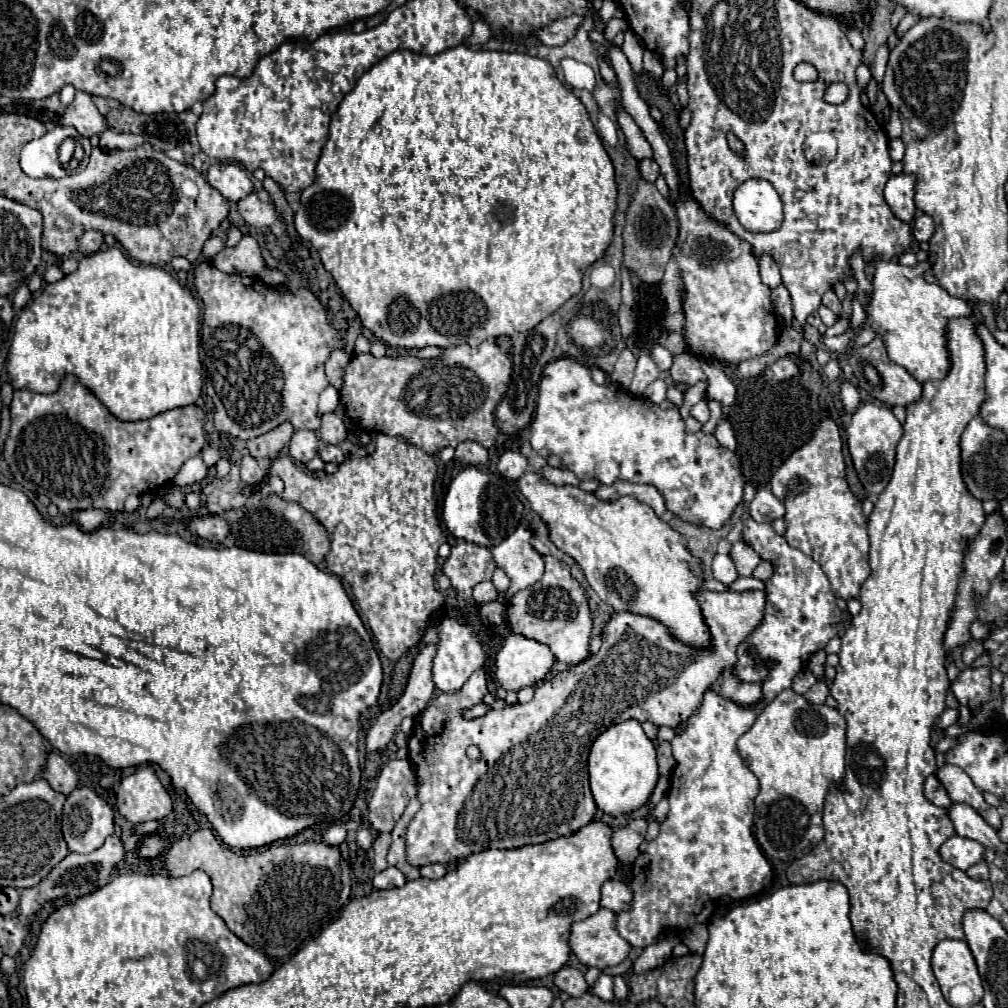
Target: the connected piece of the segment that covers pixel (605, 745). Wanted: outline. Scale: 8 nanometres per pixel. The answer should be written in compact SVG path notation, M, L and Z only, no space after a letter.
M638 720L610 726L596 738L588 756L590 790L596 806L608 816L622 816L644 806L658 782L658 760L652 740L644 734Z

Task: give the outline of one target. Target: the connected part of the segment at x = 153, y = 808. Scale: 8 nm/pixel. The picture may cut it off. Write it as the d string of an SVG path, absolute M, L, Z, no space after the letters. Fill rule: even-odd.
M140 766L122 780L116 808L132 824L142 824L168 816L172 812L172 800L158 780L156 770L152 766Z

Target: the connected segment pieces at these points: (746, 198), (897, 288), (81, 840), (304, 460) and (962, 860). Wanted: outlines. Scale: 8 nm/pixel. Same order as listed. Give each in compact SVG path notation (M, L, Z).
M746 180L734 192L738 220L750 232L772 232L782 224L782 202L766 180Z
M880 258L872 264L876 266L872 280L874 292L870 296L866 316L868 324L882 336L890 360L904 366L920 384L944 378L952 366L946 338L948 324L952 318L972 316L972 308L964 300L948 296L942 286L928 284L924 280L924 270L926 265L930 265L928 260L914 268L898 262L882 262Z
M86 786L74 788L68 794L66 804L64 804L62 832L64 832L70 852L90 854L90 852L98 850L104 844L104 840L114 832L114 808L104 798L100 798L94 790L86 788Z
M296 430L290 446L288 446L290 456L300 462L300 464L308 464L316 454L318 454L318 436L312 430Z
M952 836L940 846L940 856L958 870L968 870L984 858L984 846L976 840Z

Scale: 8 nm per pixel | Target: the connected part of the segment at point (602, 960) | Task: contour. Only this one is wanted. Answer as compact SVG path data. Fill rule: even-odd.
M600 908L586 920L574 922L568 942L584 966L596 966L598 970L620 964L630 952L630 944L614 928L614 912L606 908Z

